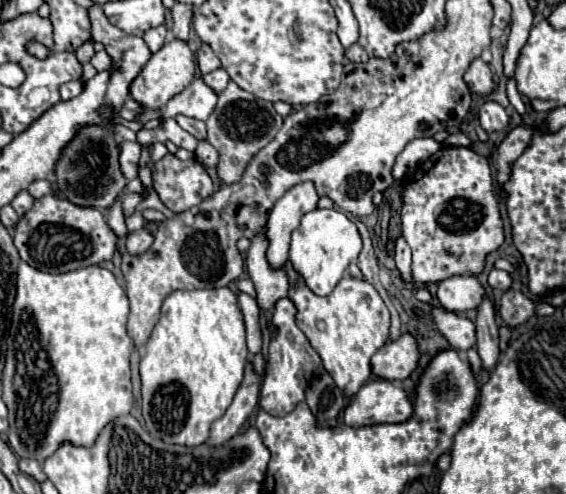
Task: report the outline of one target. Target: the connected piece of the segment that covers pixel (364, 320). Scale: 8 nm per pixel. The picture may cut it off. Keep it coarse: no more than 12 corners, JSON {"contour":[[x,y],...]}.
{"contour":[[344,273],[326,297],[300,277],[298,327],[346,395],[372,375],[390,313]]}

